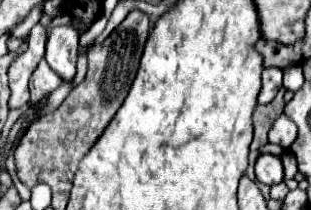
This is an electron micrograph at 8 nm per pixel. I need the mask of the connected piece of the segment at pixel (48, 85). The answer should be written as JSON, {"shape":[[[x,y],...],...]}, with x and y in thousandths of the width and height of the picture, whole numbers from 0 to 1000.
{"shape":[[[132,286],[125,314],[113,324],[113,343],[100,352],[100,381],[93,381],[100,486],[119,486],[132,457],[170,438],[190,400],[196,400],[196,371],[183,371],[183,352],[170,352],[158,305],[145,286]]]}

